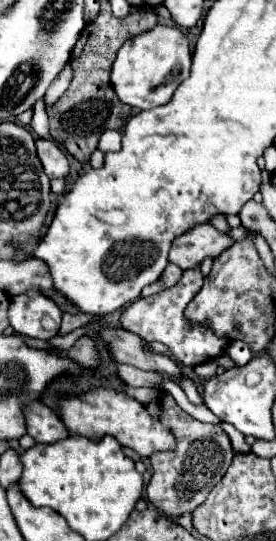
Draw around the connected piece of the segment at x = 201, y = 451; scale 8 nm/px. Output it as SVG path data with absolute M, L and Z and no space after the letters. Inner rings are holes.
M166 394L162 400L162 412L164 414L160 420L168 424L168 428L172 426L176 436L176 450L158 452L150 458L154 474L146 488L146 498L166 516L178 518L186 512L194 512L206 500L210 490L224 478L228 466L232 464L234 450L230 446L228 434L220 426L204 424L186 416L170 394Z

